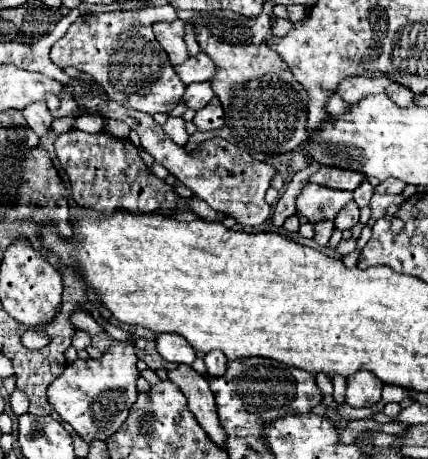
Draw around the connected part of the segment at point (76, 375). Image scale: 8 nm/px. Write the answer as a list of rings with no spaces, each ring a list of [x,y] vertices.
[[[113,341],[113,345],[99,359],[77,359],[69,363],[65,367],[65,373],[61,373],[61,377],[57,377],[53,385],[49,385],[47,397],[53,409],[61,415],[61,419],[67,421],[85,443],[91,443],[95,439],[107,441],[125,423],[125,417],[129,415],[129,409],[137,399],[137,379],[139,379],[139,371],[137,371],[135,343],[133,341]]]

